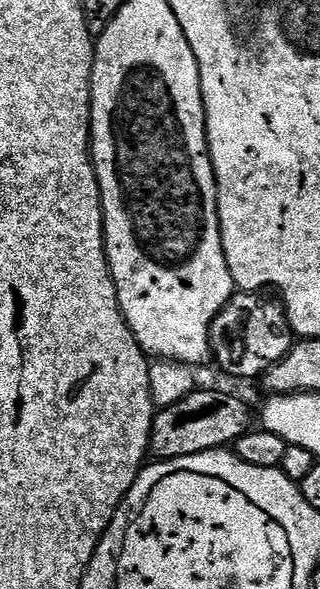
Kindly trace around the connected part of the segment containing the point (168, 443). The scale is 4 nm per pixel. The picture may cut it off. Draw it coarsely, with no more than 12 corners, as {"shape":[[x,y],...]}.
{"shape":[[207,388],[156,411],[150,455],[234,445],[251,408]]}

